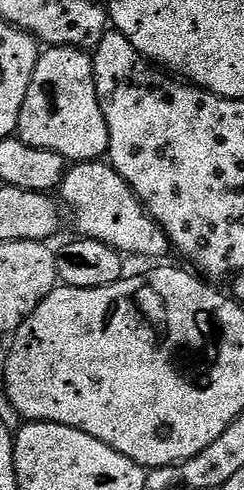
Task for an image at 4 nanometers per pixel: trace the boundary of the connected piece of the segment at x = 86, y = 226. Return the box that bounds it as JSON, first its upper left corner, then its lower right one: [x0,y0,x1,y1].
[62,159,172,257]

